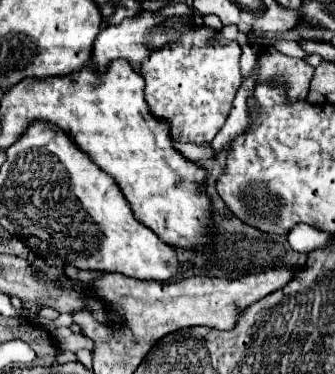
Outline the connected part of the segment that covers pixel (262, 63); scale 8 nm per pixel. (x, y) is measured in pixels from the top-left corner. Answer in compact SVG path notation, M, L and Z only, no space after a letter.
M274 47L258 53L256 83L286 85L286 97L290 103L302 101L308 95L312 73L314 67L306 65L302 59L288 57Z

